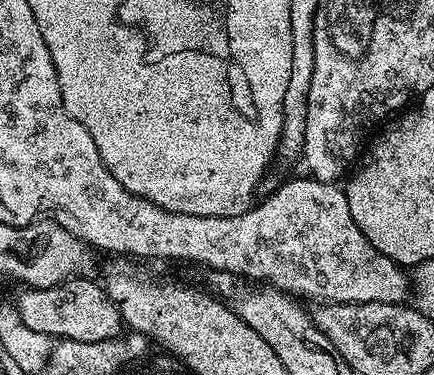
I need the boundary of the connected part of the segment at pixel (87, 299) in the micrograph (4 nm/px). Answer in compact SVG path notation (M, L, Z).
M90 277L65 279L55 287L35 287L19 290L16 306L24 325L36 329L55 340L72 341L108 341L123 334L124 324L118 307L110 300L105 286L101 282L93 283Z

